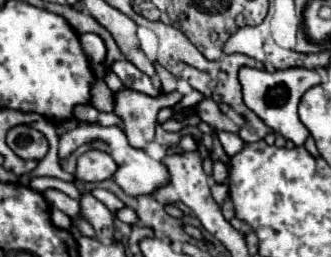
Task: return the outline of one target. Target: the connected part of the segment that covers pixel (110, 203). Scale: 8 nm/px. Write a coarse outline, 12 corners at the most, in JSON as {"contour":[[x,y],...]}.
{"contour":[[95,189],[95,195],[109,211],[117,213],[125,207],[121,199],[105,189]]}

